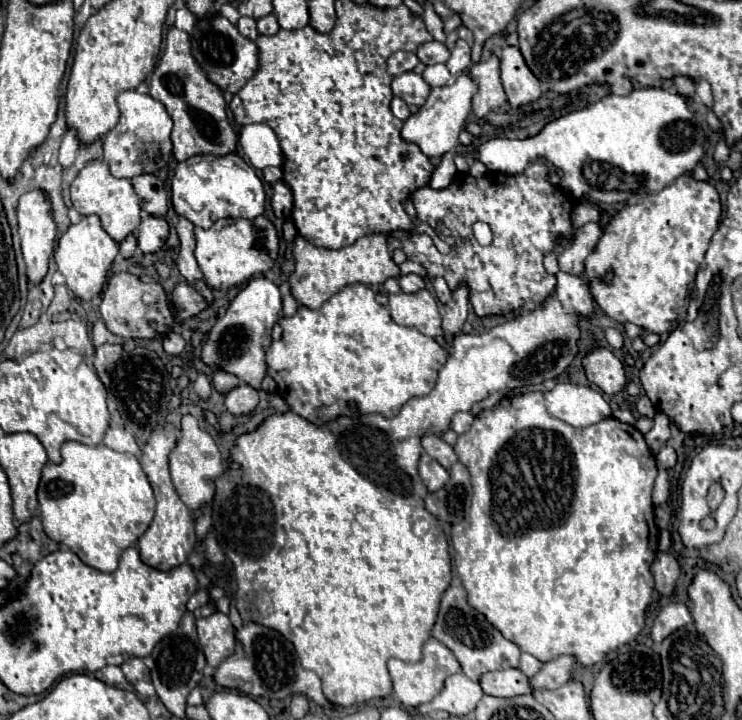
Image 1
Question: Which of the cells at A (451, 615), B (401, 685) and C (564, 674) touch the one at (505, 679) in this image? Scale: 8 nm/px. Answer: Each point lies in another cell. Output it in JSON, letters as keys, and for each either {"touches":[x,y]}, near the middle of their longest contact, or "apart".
{"A":{"touches":[496,670]},"B":"apart","C":{"touches":[531,685]}}

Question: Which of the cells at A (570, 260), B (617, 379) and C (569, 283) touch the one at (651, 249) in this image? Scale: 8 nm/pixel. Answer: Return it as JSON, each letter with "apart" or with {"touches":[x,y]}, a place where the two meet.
{"A":{"touches":[593,249]},"B":"apart","C":{"touches":[590,290]}}

